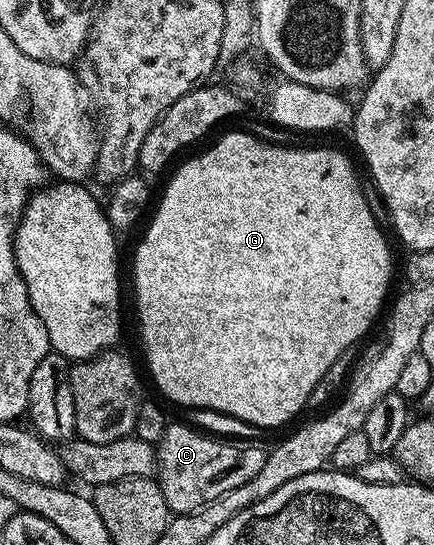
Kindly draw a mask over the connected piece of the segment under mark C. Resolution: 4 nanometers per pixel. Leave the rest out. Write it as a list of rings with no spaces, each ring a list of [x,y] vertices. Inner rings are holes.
[[[172,421],[165,425],[155,448],[155,477],[173,515],[192,514],[210,504],[210,500],[218,500],[222,492],[230,492],[230,488],[239,488],[246,480],[254,480],[262,469],[266,453],[265,447],[255,446],[252,442],[223,442],[184,422]]]

